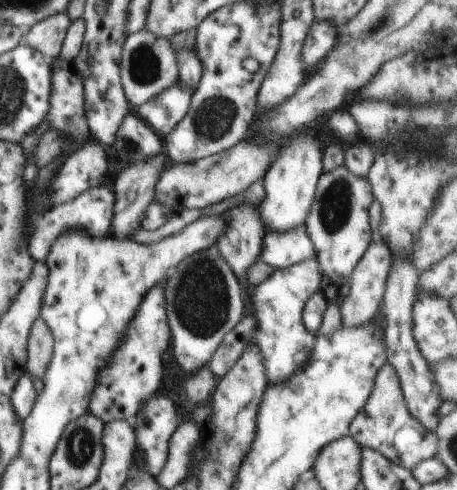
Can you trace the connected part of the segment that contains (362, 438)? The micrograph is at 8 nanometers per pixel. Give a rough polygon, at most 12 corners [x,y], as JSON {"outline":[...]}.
{"outline":[[379,368],[349,434],[412,470],[437,433],[410,414],[396,369]]}

